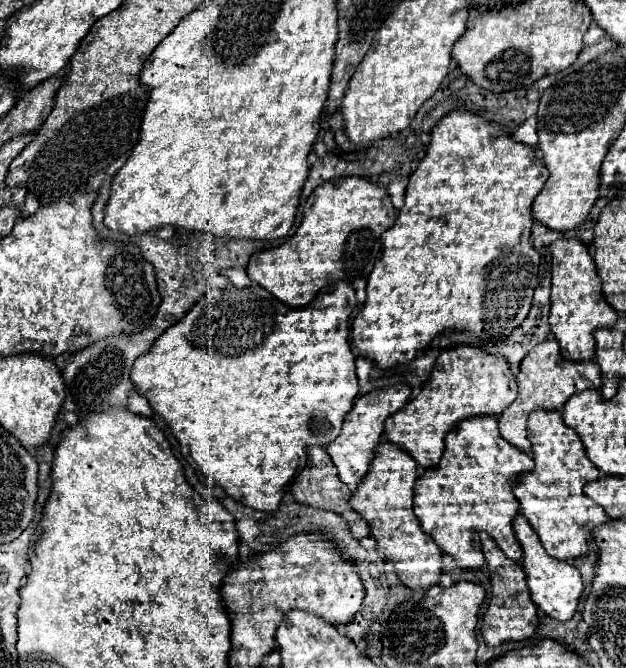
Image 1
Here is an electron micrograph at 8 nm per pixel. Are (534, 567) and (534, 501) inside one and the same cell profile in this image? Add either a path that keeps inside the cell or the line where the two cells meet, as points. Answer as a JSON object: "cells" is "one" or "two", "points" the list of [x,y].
{"cells":"two","points":[[519,513],[525,516],[526,520],[532,525],[532,528],[539,536],[540,542],[542,542],[542,546],[550,556],[572,563]]}

